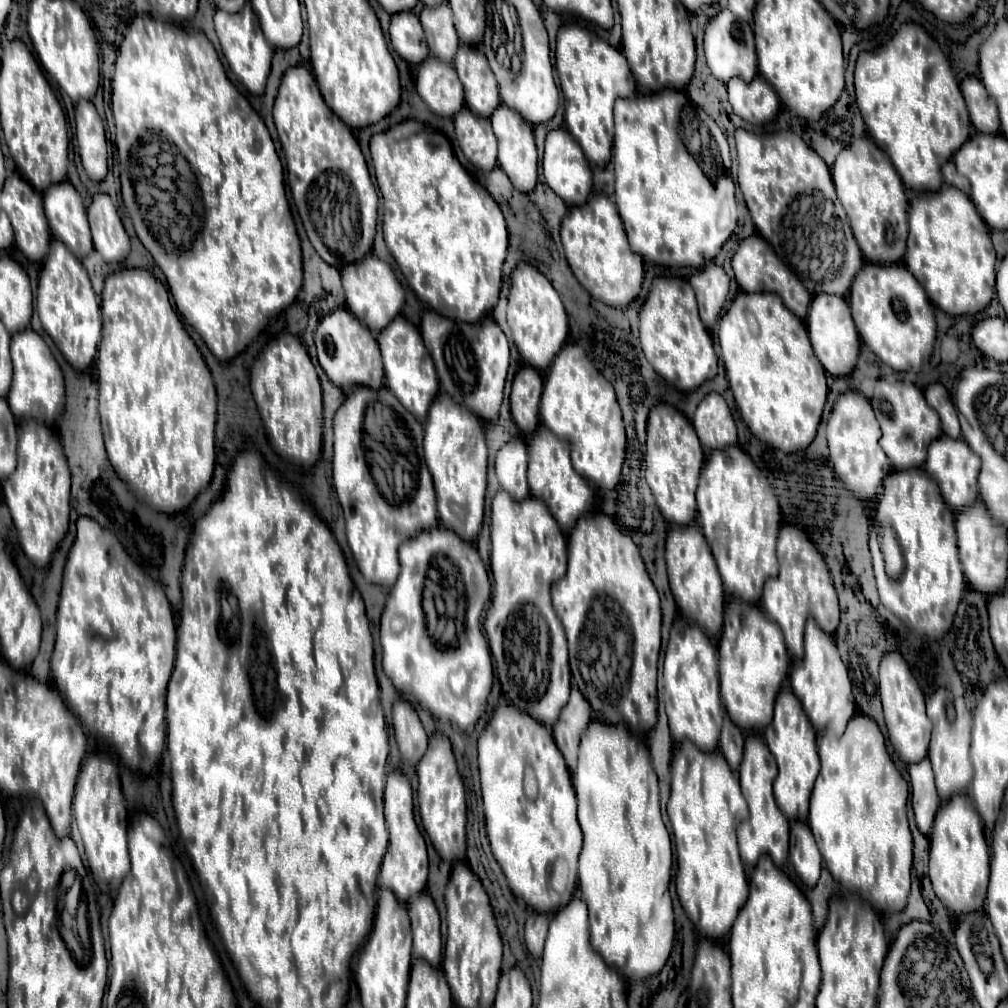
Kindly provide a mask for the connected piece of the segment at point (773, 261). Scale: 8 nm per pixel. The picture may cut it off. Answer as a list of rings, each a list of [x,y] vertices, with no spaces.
[[[755,233],[755,235],[743,239],[731,259],[731,265],[735,271],[735,279],[743,291],[747,291],[747,293],[761,293],[761,291],[777,293],[789,311],[793,311],[797,317],[805,319],[809,303],[811,303],[811,293],[807,293],[803,283],[779,261],[779,257],[775,257],[773,247],[767,245],[767,241],[763,241],[763,237],[759,237]]]

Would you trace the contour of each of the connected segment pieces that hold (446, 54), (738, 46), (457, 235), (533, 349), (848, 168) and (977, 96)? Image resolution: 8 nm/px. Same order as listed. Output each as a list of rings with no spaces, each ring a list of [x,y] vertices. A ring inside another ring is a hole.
[[[443,1],[443,5],[437,5],[435,9],[427,9],[427,5],[425,5],[421,9],[419,19],[421,19],[423,31],[427,37],[429,53],[441,61],[451,63],[457,53],[459,39],[455,33],[451,7],[447,5],[447,1]]]
[[[729,7],[719,9],[707,21],[707,27],[705,27],[705,59],[707,59],[707,65],[713,73],[713,77],[717,77],[723,83],[727,83],[735,75],[741,75],[745,81],[751,81],[757,75],[753,29],[747,21],[739,21],[731,13]]]
[[[413,119],[403,121],[383,133],[375,133],[371,137],[371,157],[383,197],[385,243],[409,287],[435,313],[477,323],[495,307],[501,289],[501,265],[507,253],[507,225],[499,205],[487,193],[487,189],[477,185],[475,179],[465,171],[465,167],[453,155],[449,141],[435,141],[433,133]]]
[[[521,261],[511,275],[511,287],[507,297],[507,323],[511,327],[513,341],[519,349],[523,363],[541,371],[549,367],[567,337],[567,313],[557,291],[545,275],[541,275],[533,265],[525,261]]]
[[[861,137],[837,155],[831,175],[863,257],[871,263],[901,261],[907,241],[907,197],[887,153],[871,137]]]
[[[965,77],[961,81],[961,91],[975,129],[981,133],[999,133],[999,111],[995,109],[995,99],[983,89],[983,81]]]

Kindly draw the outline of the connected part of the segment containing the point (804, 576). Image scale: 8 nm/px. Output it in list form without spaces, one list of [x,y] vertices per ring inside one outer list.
[[[783,525],[779,529],[777,557],[779,557],[779,575],[767,581],[763,589],[761,607],[767,613],[767,617],[781,627],[785,635],[785,645],[791,657],[801,659],[803,657],[803,629],[805,629],[805,621],[809,613],[817,619],[823,631],[835,633],[839,625],[837,593],[835,593],[833,579],[829,575],[829,567],[827,567],[823,553],[799,527]]]

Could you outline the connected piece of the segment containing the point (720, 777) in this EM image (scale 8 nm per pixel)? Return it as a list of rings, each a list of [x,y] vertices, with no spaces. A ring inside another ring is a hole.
[[[681,741],[673,751],[671,761],[671,799],[667,803],[667,815],[671,821],[679,877],[677,877],[677,893],[681,905],[695,929],[709,939],[723,939],[747,901],[747,875],[743,869],[743,861],[739,857],[739,845],[735,837],[735,821],[739,815],[745,815],[747,803],[743,801],[743,791],[739,789],[739,777],[731,771],[723,753],[703,753],[699,747],[691,745],[691,741]]]

